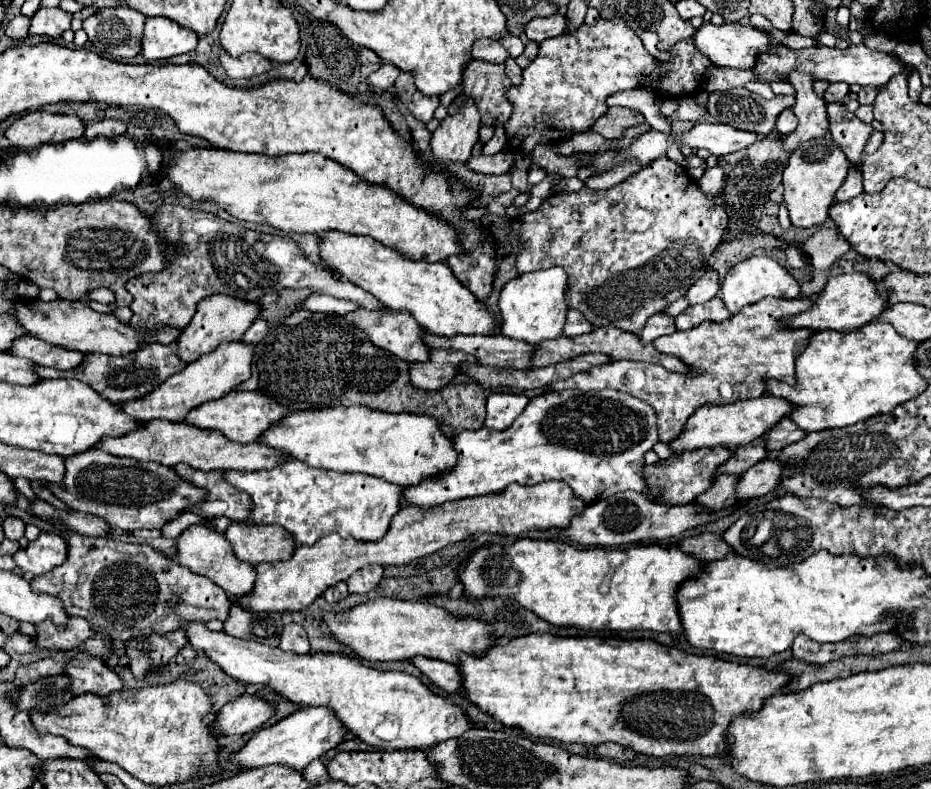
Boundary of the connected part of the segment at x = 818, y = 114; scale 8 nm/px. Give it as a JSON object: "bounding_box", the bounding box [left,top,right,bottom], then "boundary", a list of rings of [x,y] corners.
{"bounding_box":[779,72,829,152],"boundary":[[[793,72],[789,76],[789,82],[797,90],[795,94],[795,106],[793,112],[799,118],[799,126],[791,134],[779,134],[779,140],[783,142],[785,152],[795,152],[803,142],[813,138],[823,138],[829,132],[829,120],[825,112],[823,100],[819,100],[813,92],[813,80],[807,74]]]}

